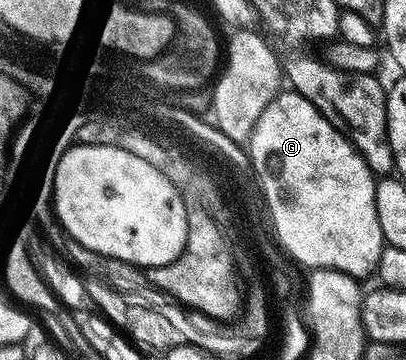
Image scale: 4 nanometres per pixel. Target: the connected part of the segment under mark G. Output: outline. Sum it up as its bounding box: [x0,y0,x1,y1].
[254,92,383,280]

